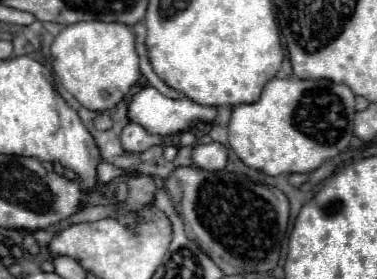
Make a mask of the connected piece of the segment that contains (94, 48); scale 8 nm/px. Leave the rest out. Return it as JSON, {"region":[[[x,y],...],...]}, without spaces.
{"region":[[[101,20],[69,24],[51,44],[51,60],[53,72],[67,92],[95,112],[113,108],[141,78],[135,34],[127,24],[107,24]]]}

